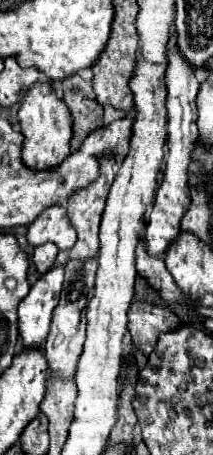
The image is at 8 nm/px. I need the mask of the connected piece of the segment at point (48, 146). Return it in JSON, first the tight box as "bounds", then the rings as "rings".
{"bounds":[19,81,73,171],"rings":[[[39,81],[27,91],[19,109],[19,123],[21,123],[21,133],[25,137],[21,149],[21,161],[25,163],[25,167],[33,171],[55,169],[71,153],[69,141],[71,141],[73,121],[69,121],[69,109],[65,109],[65,103],[55,97],[49,83]]]}

